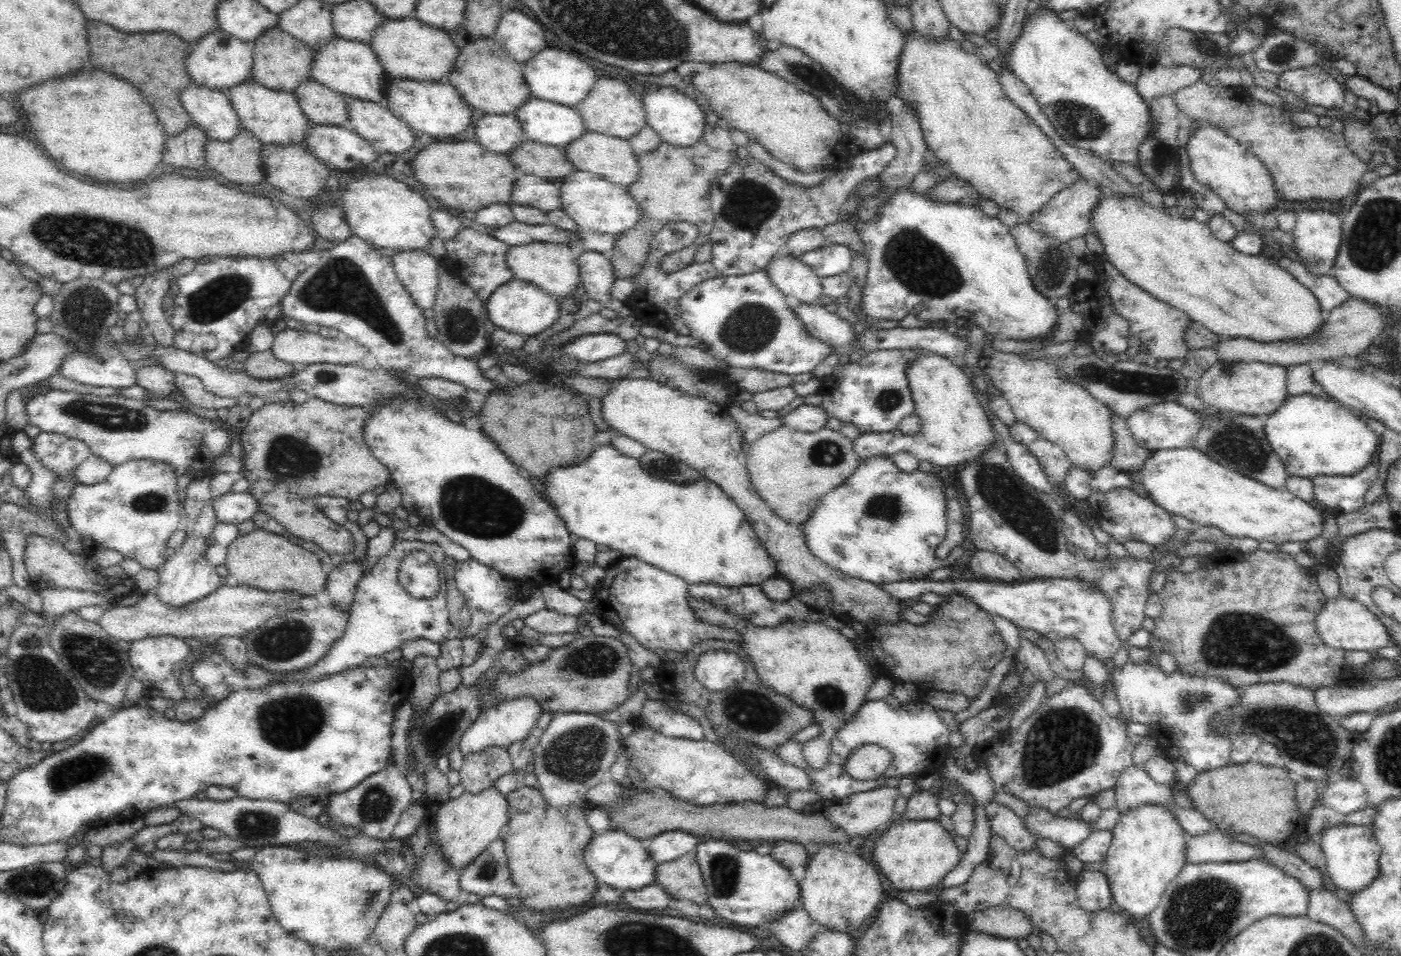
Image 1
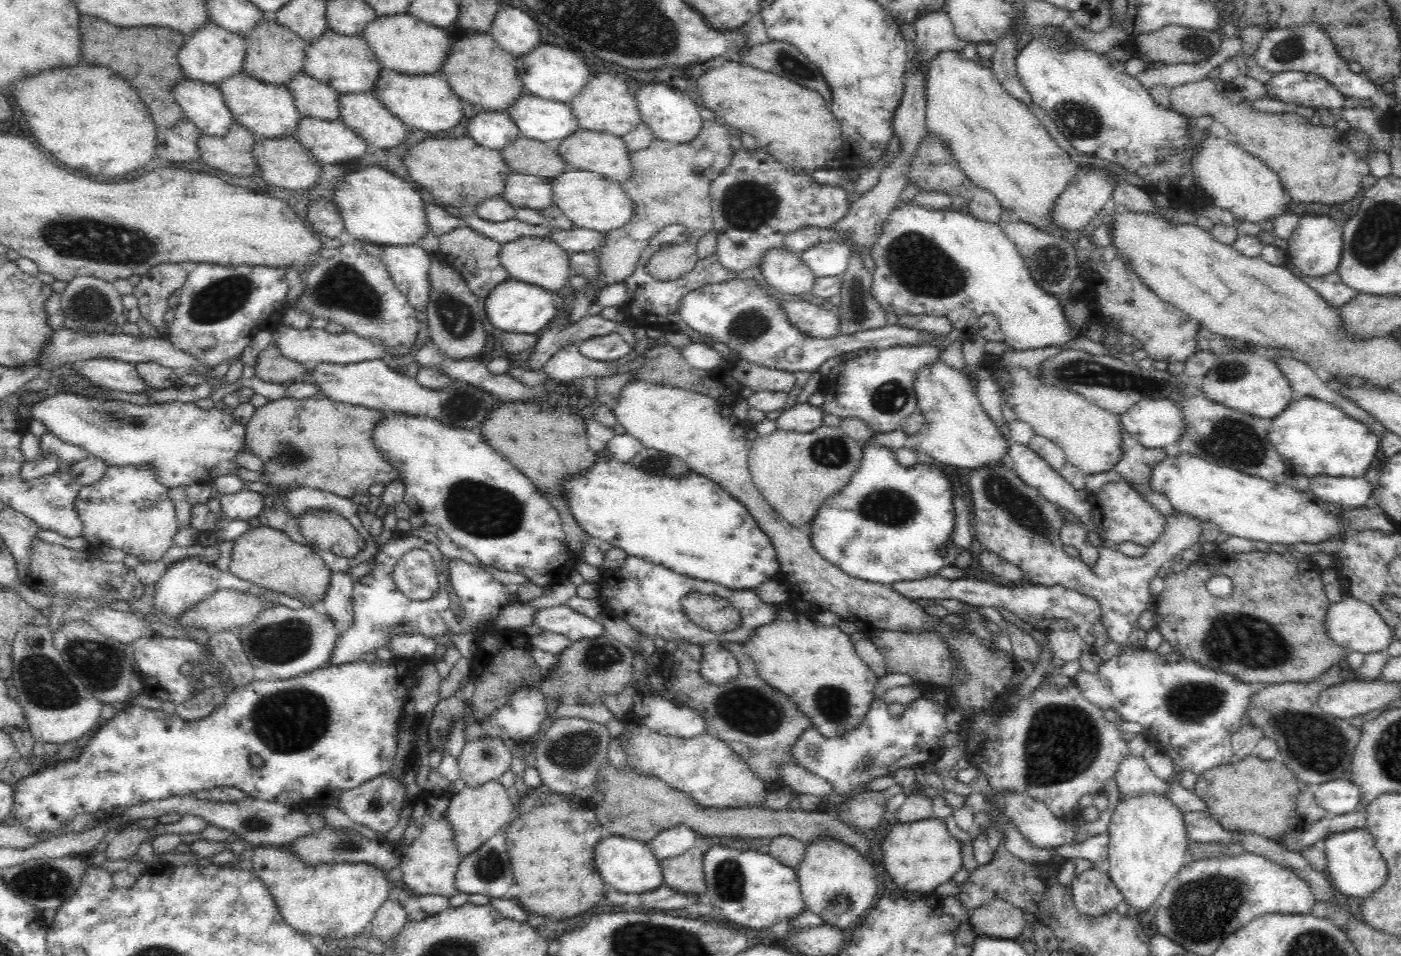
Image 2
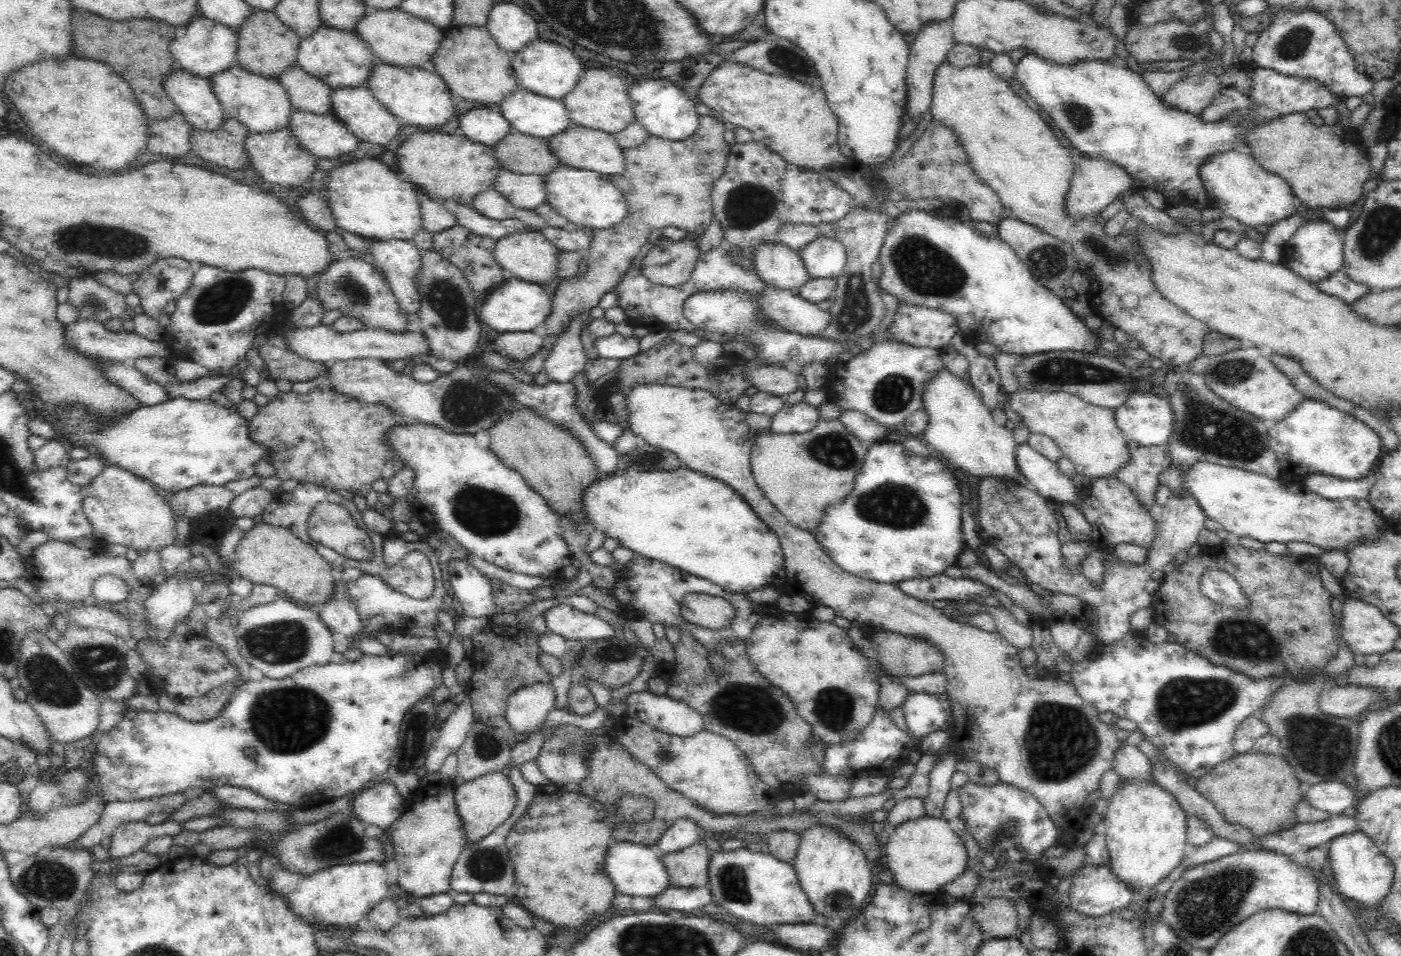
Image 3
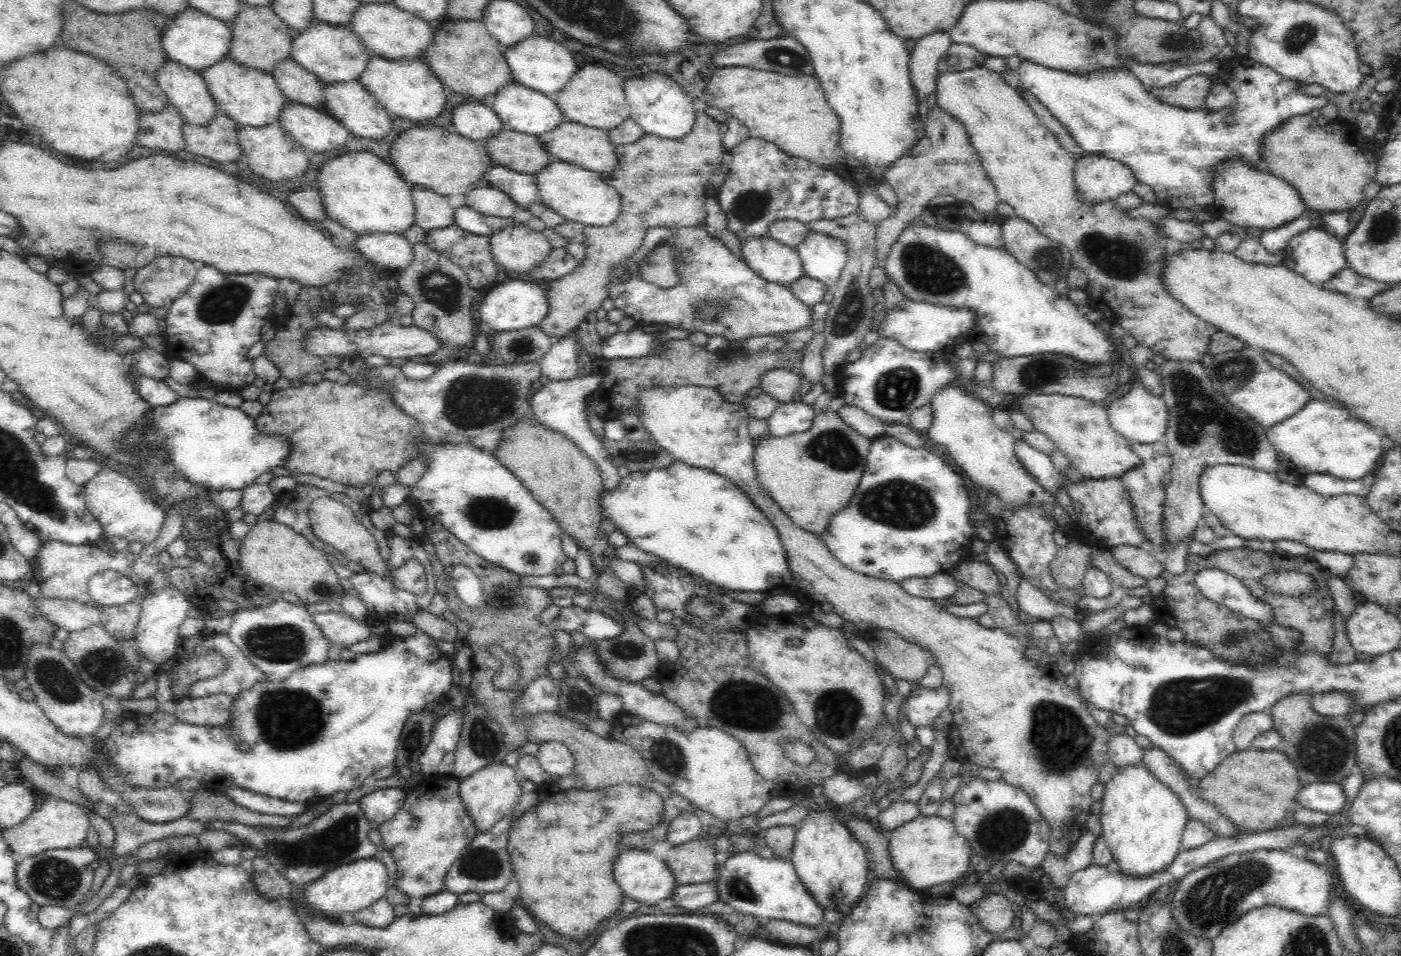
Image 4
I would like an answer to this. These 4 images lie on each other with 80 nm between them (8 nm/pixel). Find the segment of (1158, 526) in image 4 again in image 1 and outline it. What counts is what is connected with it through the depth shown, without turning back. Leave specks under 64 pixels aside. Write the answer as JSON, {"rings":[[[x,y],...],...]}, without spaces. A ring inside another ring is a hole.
{"rings":[[[1111,410],[1111,428],[1114,438],[1111,466],[1125,474],[1135,472],[1144,465],[1149,450],[1136,444],[1133,434],[1128,429],[1128,420],[1120,418]]]}

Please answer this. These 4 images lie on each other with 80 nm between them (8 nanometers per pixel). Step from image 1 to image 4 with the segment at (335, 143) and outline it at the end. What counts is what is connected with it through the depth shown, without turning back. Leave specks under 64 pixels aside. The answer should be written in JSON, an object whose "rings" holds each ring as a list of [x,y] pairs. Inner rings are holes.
{"rings":[[[288,103],[279,118],[281,127],[310,154],[342,148],[352,134],[326,110]]]}

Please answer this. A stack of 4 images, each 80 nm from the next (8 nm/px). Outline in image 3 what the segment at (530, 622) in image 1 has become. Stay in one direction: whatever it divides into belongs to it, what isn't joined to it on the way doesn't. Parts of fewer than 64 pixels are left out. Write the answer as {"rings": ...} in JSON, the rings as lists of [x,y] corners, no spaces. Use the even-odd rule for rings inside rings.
{"rings":[[[568,602],[547,609],[543,615],[549,631],[569,640],[594,641],[616,636],[608,622],[593,614],[575,610]]]}

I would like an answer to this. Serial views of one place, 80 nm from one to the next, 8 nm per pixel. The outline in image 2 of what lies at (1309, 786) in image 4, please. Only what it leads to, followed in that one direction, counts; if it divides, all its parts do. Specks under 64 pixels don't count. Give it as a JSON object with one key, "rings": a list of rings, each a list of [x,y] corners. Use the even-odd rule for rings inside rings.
{"rings":[[[1338,778],[1314,787],[1318,806],[1336,815],[1343,815],[1360,808],[1360,789],[1350,778]]]}

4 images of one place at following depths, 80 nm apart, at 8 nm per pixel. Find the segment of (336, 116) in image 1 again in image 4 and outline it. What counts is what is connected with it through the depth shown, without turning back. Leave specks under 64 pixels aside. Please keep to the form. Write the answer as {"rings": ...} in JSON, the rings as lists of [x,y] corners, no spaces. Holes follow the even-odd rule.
{"rings":[[[293,58],[276,66],[272,75],[288,103],[302,103],[304,106],[324,110],[324,84]]]}

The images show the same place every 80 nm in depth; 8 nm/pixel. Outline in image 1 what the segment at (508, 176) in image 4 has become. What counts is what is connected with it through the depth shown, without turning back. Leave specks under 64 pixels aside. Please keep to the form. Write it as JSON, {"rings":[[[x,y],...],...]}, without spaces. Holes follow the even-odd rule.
{"rings":[[[517,170],[511,203],[532,206],[544,213],[560,210],[560,183]]]}

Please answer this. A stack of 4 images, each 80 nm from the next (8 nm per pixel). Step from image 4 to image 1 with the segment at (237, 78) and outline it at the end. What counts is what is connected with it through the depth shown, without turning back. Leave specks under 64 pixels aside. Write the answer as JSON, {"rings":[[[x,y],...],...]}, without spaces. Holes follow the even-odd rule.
{"rings":[[[253,81],[232,87],[226,93],[241,120],[242,128],[250,131],[264,146],[305,144],[305,136],[312,122],[301,109],[295,93],[270,90]]]}

